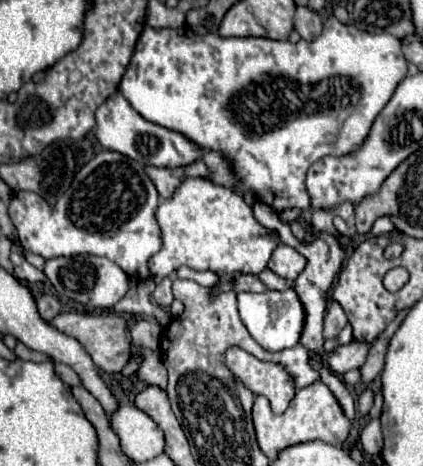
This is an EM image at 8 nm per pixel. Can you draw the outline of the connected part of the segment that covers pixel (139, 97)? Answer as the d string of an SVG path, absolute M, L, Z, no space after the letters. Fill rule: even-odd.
M329 17L323 25L323 33L315 39L315 41L305 41L301 39L299 43L289 43L289 41L271 41L271 39L253 39L253 37L247 37L247 39L239 39L239 37L219 37L219 35L197 35L193 31L189 31L187 27L181 27L181 29L153 29L149 25L145 25L139 41L137 41L137 47L135 47L135 53L133 53L133 59L121 79L121 85L119 85L119 91L123 93L123 97L131 103L131 107L147 121L151 123L157 123L165 129L171 129L171 131L177 131L181 135L185 135L191 143L195 143L201 151L217 151L221 153L229 163L231 163L231 169L237 177L235 185L231 187L237 195L245 197L247 193L253 195L255 199L267 203L273 211L281 213L285 209L291 209L291 207L299 207L299 209L307 209L311 205L311 199L307 195L307 189L305 189L305 173L307 169L321 157L325 155L347 155L351 153L353 149L357 149L365 135L369 133L369 127L373 123L373 119L379 115L381 107L385 107L385 103L391 99L397 83L401 79L405 79L407 75L407 61L401 53L401 41L389 33L381 33L381 35L369 35L361 29L357 29L355 25L343 25L337 21L337 17Z

